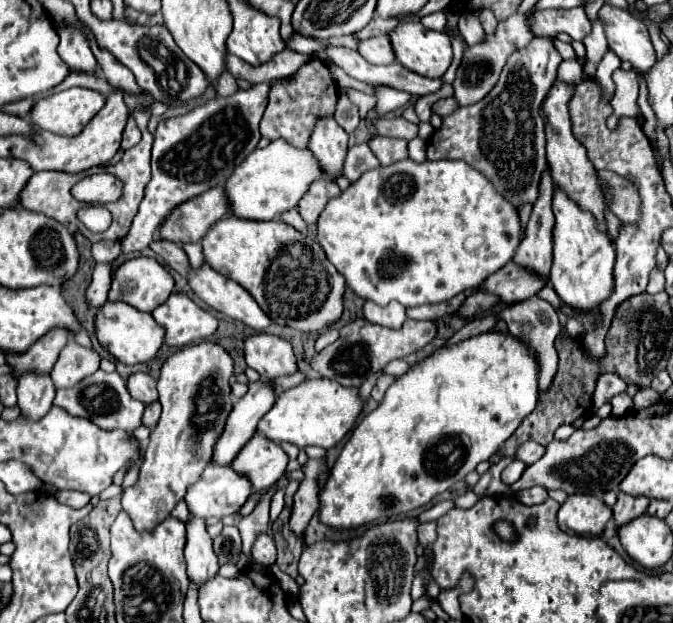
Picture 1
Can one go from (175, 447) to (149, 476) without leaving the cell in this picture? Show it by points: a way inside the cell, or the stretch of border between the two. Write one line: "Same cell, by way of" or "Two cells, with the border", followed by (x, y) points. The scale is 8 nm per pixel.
Same cell, by way of (161, 456)

